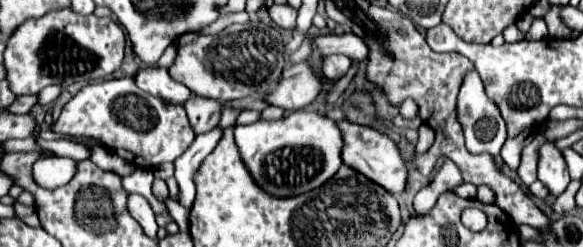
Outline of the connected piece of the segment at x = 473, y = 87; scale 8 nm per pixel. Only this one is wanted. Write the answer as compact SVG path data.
M468 73L460 93L458 93L458 101L456 101L456 113L458 113L458 121L464 129L464 137L466 137L466 149L474 155L478 153L490 153L490 155L498 155L504 141L506 141L506 125L502 121L502 115L498 111L498 107L486 97L484 89L482 89L482 79L478 77L478 73Z

